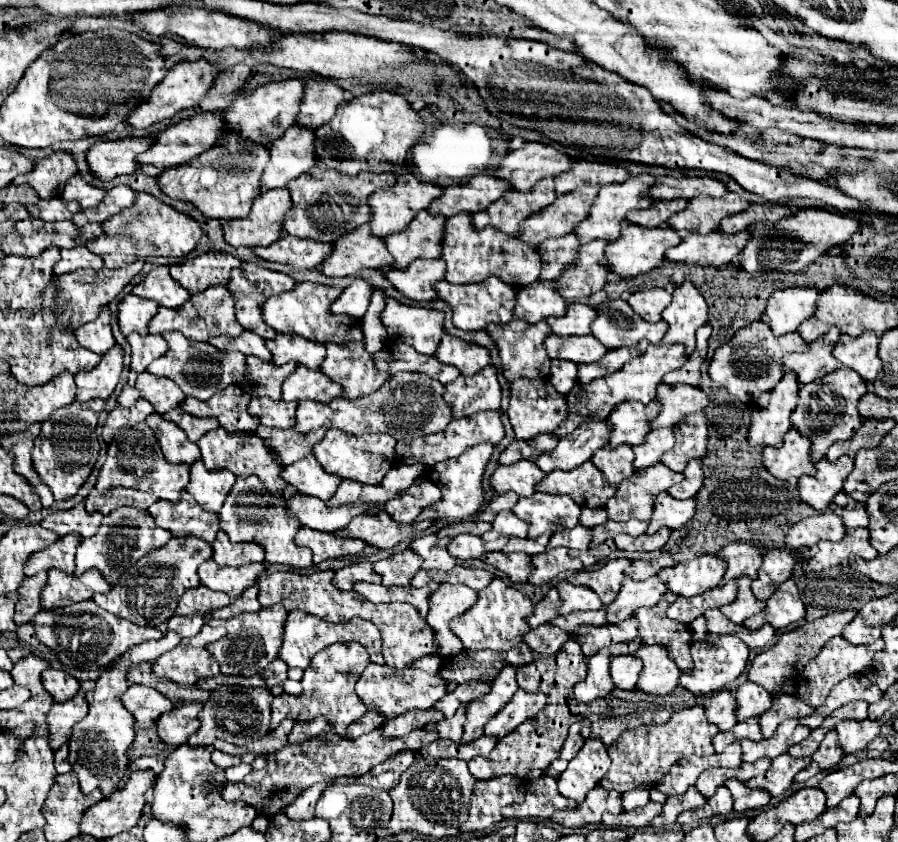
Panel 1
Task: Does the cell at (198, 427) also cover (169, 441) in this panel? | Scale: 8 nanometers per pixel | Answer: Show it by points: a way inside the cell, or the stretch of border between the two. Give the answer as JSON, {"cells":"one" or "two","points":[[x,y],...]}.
{"cells":"two","points":[[163,415],[164,420],[172,421],[176,426],[179,426],[185,432],[190,442],[197,443]]}

